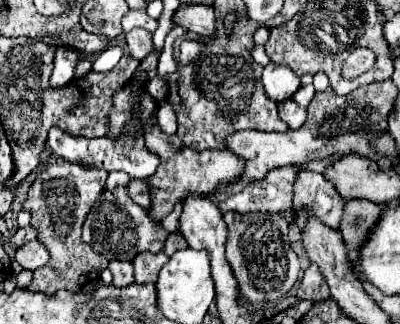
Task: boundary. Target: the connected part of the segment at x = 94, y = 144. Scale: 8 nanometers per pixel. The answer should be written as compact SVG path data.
M132 93L132 111L136 115L132 117L132 121L128 121L128 125L124 127L124 133L120 133L120 137L116 141L112 137L96 137L96 139L74 137L60 127L52 127L50 135L48 135L48 145L54 155L64 157L66 161L88 165L88 167L100 167L100 169L104 167L106 171L126 171L130 177L146 181L148 177L152 177L156 173L156 169L160 165L160 157L156 157L152 151L148 151L148 147L144 143L144 127L140 123L138 109L140 109L140 101L136 101L136 93Z

